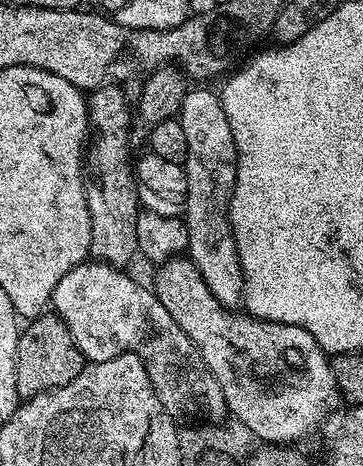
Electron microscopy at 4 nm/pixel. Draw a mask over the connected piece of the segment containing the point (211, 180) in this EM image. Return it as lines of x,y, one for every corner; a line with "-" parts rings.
195,86
183,97
178,122
189,146
187,155
187,226
186,255
197,266
205,286
228,310
240,307
243,298
243,271
239,261
237,242
231,233
231,220
227,211
237,178
237,146
233,142
233,130
229,130
229,118
225,118
223,101
210,92
210,87

